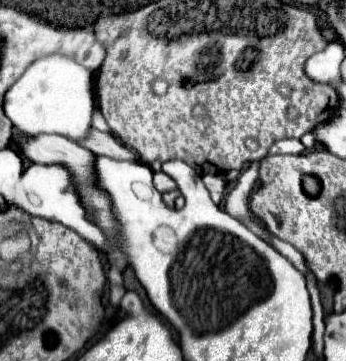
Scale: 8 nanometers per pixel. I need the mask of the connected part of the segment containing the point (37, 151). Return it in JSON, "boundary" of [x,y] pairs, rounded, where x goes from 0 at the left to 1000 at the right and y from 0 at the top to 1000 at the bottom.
{"boundary":[[[110,371],[110,377],[58,377],[46,388],[46,404],[58,416],[58,427],[98,449],[98,454],[185,454],[208,488],[220,493],[220,510],[225,510],[225,526],[237,537],[237,554],[243,554],[243,571],[249,576],[272,576],[277,587],[260,598],[272,604],[277,620],[301,626],[312,643],[329,632],[329,604],[324,604],[324,582],[318,582],[318,554],[301,532],[289,532],[277,515],[272,515],[272,427],[237,404],[225,404],[220,393],[208,393],[202,382],[185,382],[185,377],[162,377],[162,371]]]}

